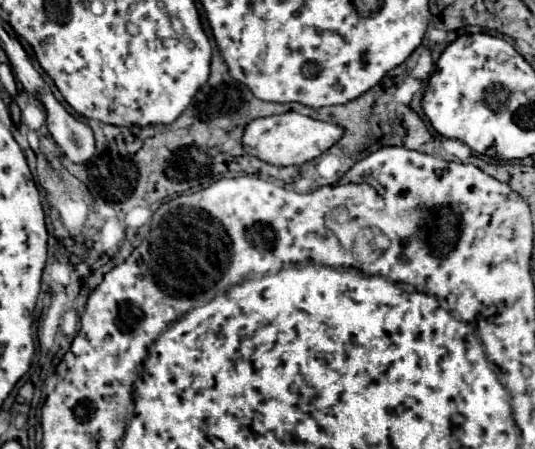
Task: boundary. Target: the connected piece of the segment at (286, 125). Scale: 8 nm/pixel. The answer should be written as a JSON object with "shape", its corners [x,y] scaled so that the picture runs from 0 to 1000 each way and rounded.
{"shape":[[[527,252],[467,269],[452,301],[452,327],[460,341],[505,367],[564,367],[617,332],[636,305],[639,283],[628,283],[624,274],[606,274],[561,252]]]}

